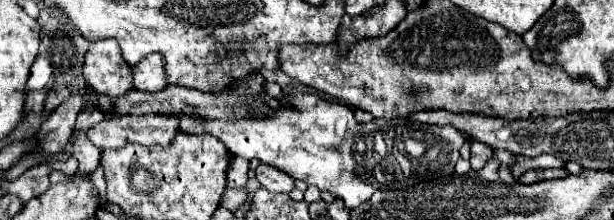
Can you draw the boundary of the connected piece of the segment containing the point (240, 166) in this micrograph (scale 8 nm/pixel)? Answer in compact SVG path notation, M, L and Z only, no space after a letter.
M234 157L230 167L228 167L228 185L232 187L240 187L240 185L246 185L246 179L248 179L248 167L250 163L242 157Z

